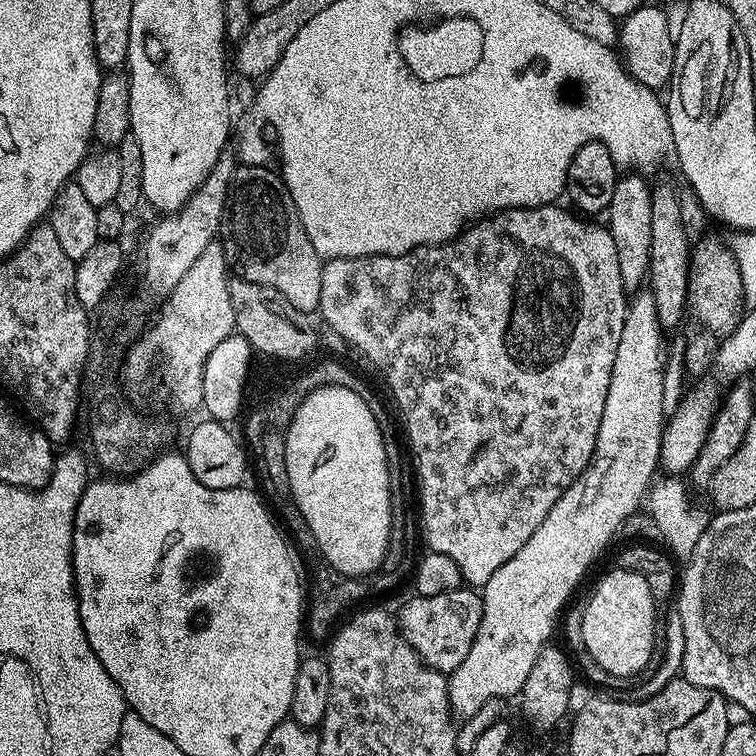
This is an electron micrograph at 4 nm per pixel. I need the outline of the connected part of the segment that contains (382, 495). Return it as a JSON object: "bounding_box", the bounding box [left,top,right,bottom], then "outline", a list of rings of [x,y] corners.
{"bounding_box":[282,384,392,576],"outline":[[[325,384],[322,388],[314,389],[297,407],[296,413],[288,421],[288,431],[284,433],[282,451],[284,451],[282,472],[289,479],[290,500],[296,503],[296,508],[300,511],[300,516],[304,519],[309,534],[316,539],[316,544],[320,547],[325,562],[328,563],[325,565],[333,572],[342,573],[343,576],[371,576],[384,562],[384,555],[388,549],[388,539],[390,538],[392,514],[391,484],[390,474],[387,470],[386,446],[382,438],[382,430],[378,426],[374,414],[370,414],[370,406],[366,406],[366,402],[362,402],[362,398],[358,394],[354,394],[354,390],[349,388]]]}

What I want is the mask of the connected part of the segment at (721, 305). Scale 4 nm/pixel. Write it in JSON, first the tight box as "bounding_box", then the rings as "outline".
{"bounding_box":[688,236,746,372],"outline":[[[716,236],[699,237],[698,243],[692,249],[690,262],[690,278],[688,279],[688,310],[694,323],[700,327],[701,336],[692,340],[688,348],[688,368],[692,372],[709,371],[714,359],[714,349],[721,340],[725,340],[736,329],[741,316],[746,311],[744,303],[744,287],[742,278],[744,273],[738,270],[736,255],[731,247],[724,244]]]}

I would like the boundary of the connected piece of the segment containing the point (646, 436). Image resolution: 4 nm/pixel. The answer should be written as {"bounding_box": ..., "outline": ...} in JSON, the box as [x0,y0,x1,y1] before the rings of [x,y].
{"bounding_box":[448,290,666,718],"outline":[[[641,290],[635,293],[631,297],[626,322],[622,326],[622,339],[618,342],[618,350],[614,354],[614,370],[610,370],[610,390],[606,390],[606,410],[602,412],[602,426],[598,428],[598,442],[594,446],[592,461],[588,463],[583,474],[564,491],[562,498],[558,498],[558,502],[554,502],[550,514],[546,514],[546,518],[542,518],[542,526],[538,526],[538,530],[534,530],[534,534],[530,534],[526,546],[522,546],[522,550],[518,550],[518,554],[514,554],[514,558],[510,558],[510,562],[506,562],[506,566],[498,566],[498,570],[494,570],[494,578],[490,578],[490,582],[482,585],[484,605],[482,606],[482,622],[478,626],[478,634],[470,646],[470,654],[466,654],[466,659],[462,661],[462,666],[458,666],[448,676],[448,697],[452,703],[452,711],[457,717],[463,718],[476,713],[490,698],[504,700],[509,698],[508,696],[514,695],[515,692],[516,695],[523,693],[526,678],[530,678],[530,670],[534,670],[534,662],[538,662],[538,654],[551,641],[548,639],[551,638],[552,631],[556,628],[556,619],[559,618],[564,603],[571,598],[572,591],[579,586],[580,579],[588,572],[588,567],[607,550],[608,543],[615,538],[616,531],[623,526],[624,520],[630,519],[635,514],[636,507],[643,500],[645,503],[654,483],[654,477],[657,475],[655,472],[658,472],[660,468],[660,439],[666,423],[666,408],[664,412],[664,336],[666,336],[666,330],[660,324],[658,306],[654,302],[651,291]]]}

